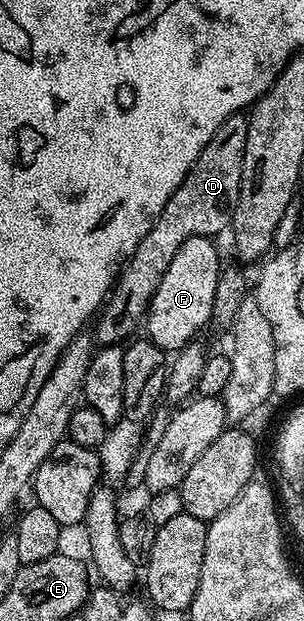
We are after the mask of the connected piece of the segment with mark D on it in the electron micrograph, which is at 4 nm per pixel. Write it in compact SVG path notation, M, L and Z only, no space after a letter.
M243 112L229 116L229 120L225 120L225 124L217 128L217 132L213 132L209 144L205 144L201 156L197 156L193 168L187 173L177 192L169 196L169 204L165 204L161 216L157 216L145 240L137 244L133 256L120 270L119 277L101 308L94 323L95 330L93 329L96 343L104 346L126 343L138 326L140 329L147 308L157 292L157 284L161 284L161 276L165 276L169 264L173 264L173 256L181 252L181 244L194 238L211 238L230 227L237 208L237 196L241 192L241 164L245 160L245 136L249 136L247 120L248 115Z

